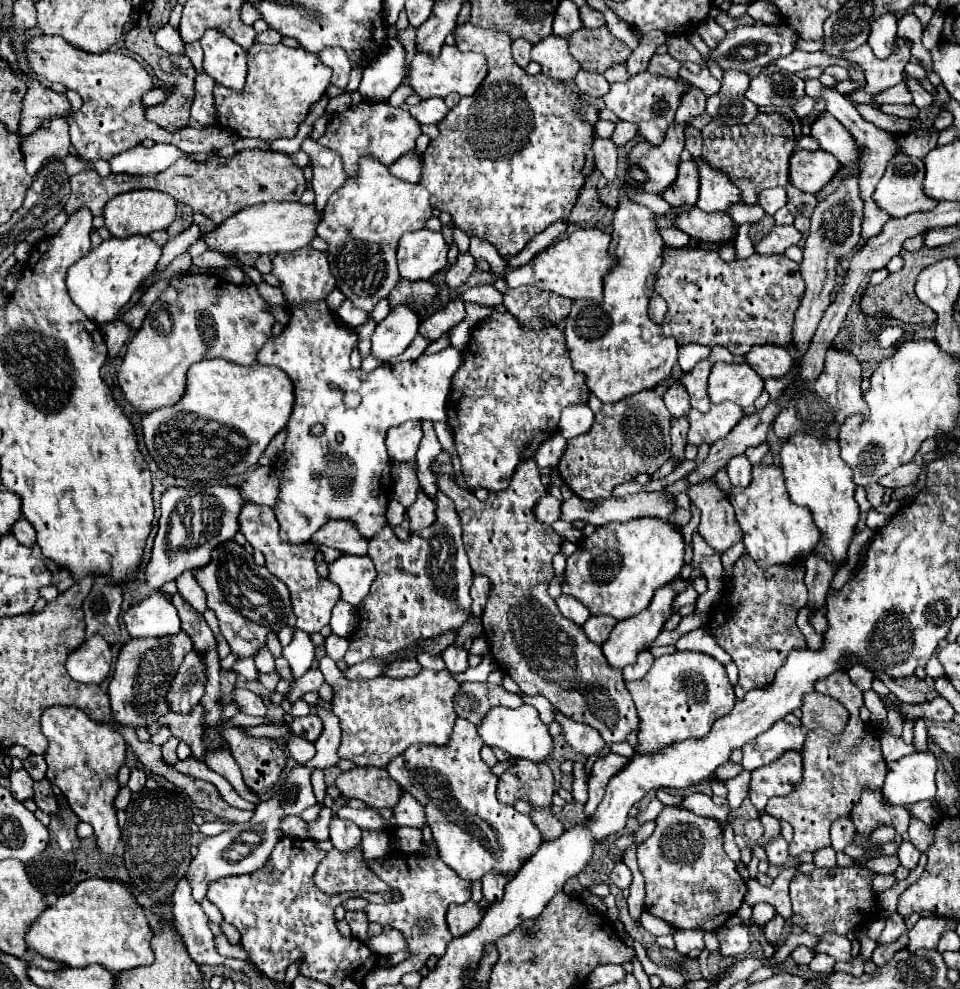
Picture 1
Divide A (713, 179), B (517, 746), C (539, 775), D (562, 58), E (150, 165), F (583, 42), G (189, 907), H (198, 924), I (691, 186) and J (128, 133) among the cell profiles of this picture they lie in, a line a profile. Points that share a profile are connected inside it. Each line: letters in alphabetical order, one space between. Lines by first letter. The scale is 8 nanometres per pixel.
A
B
C
D
E
F
G H
I
J

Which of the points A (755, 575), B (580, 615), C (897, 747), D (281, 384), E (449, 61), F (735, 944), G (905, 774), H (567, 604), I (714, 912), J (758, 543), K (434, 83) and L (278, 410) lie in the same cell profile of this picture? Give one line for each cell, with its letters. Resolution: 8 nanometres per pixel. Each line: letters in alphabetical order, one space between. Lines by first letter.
A
B H
C
D L
E K
F
G
I
J

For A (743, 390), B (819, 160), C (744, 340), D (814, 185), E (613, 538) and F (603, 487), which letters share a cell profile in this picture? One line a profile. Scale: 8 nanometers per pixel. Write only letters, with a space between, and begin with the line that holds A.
A
B D
C
E
F

